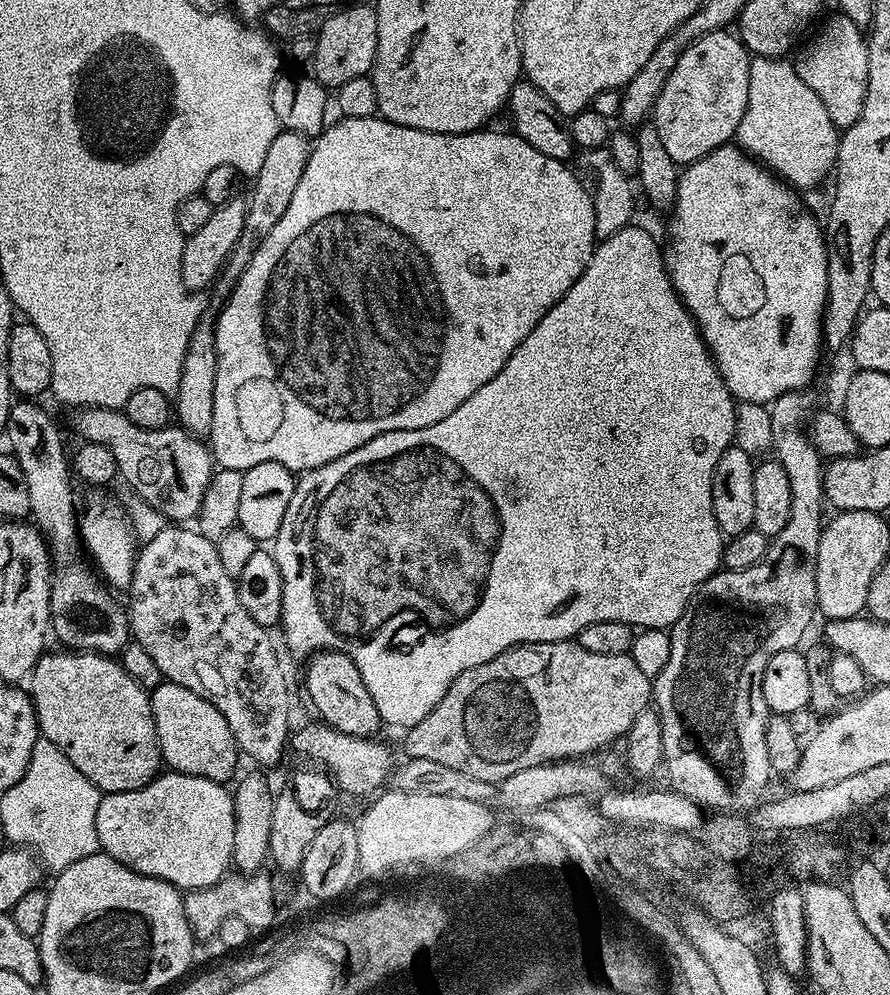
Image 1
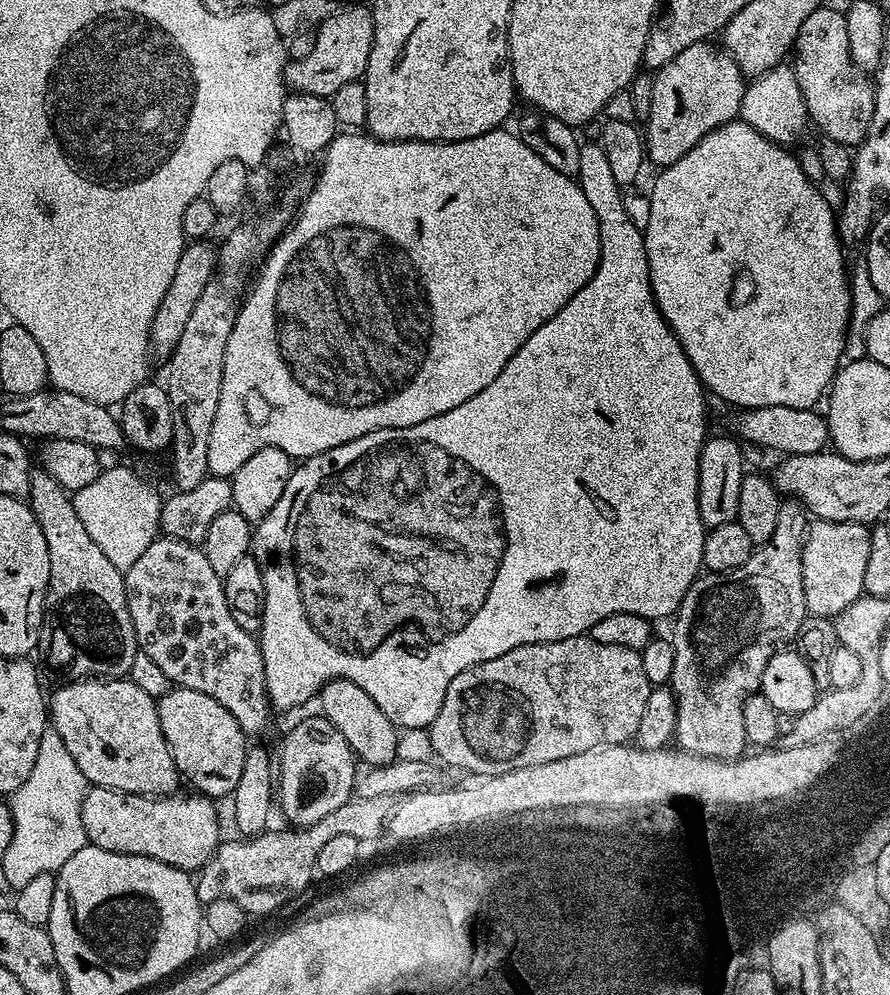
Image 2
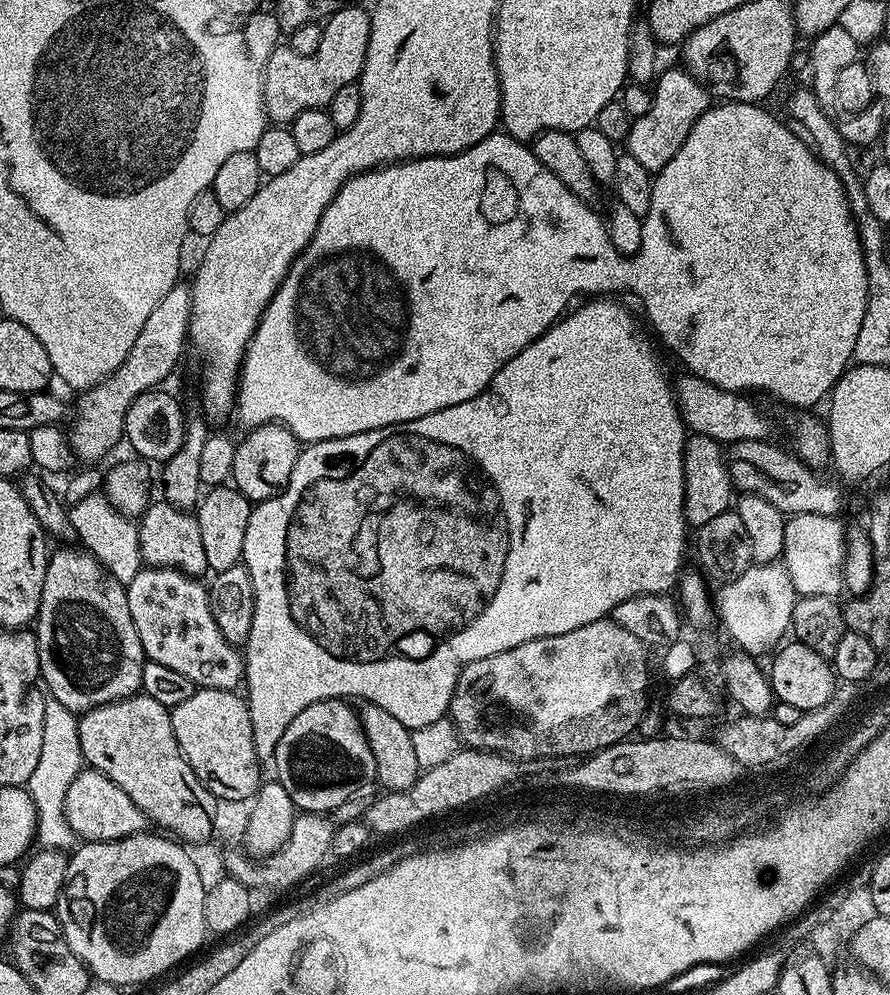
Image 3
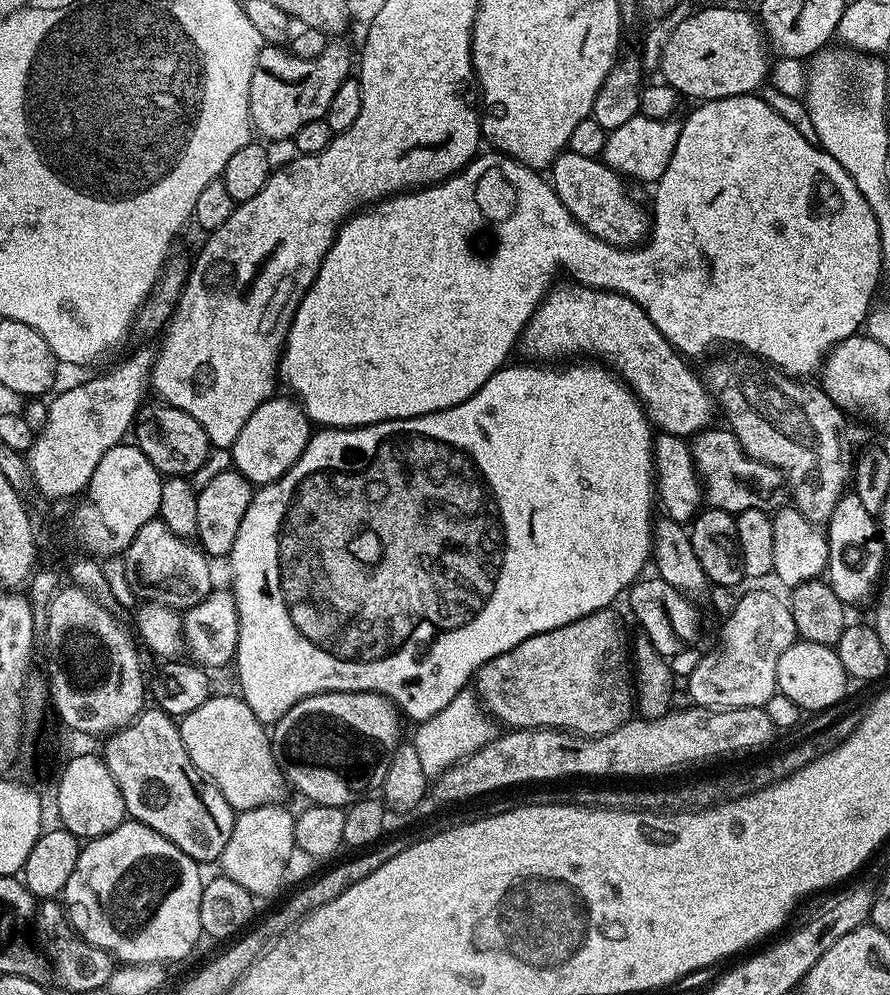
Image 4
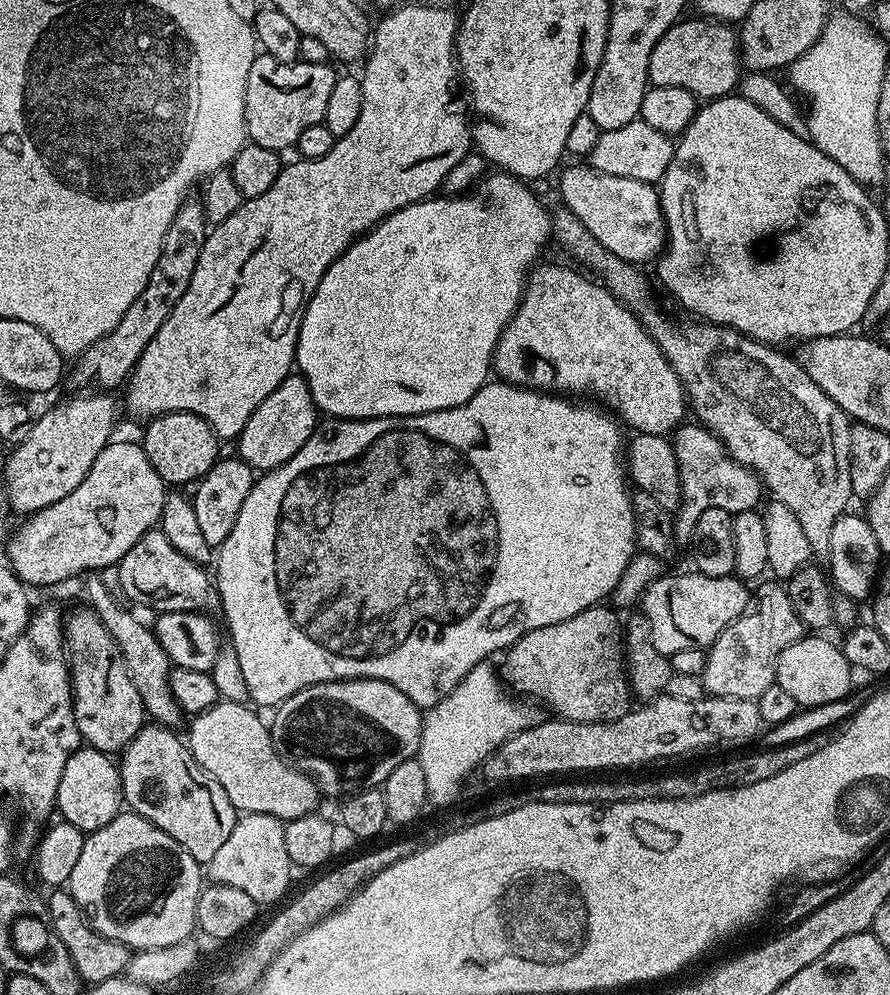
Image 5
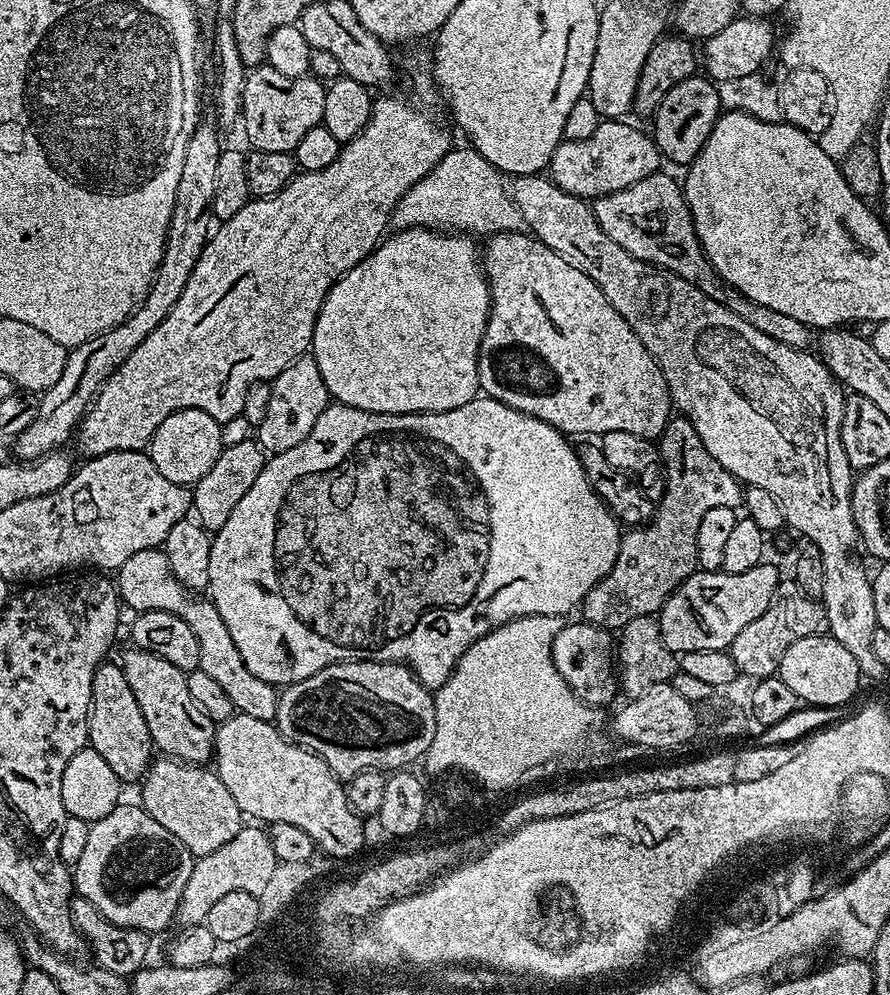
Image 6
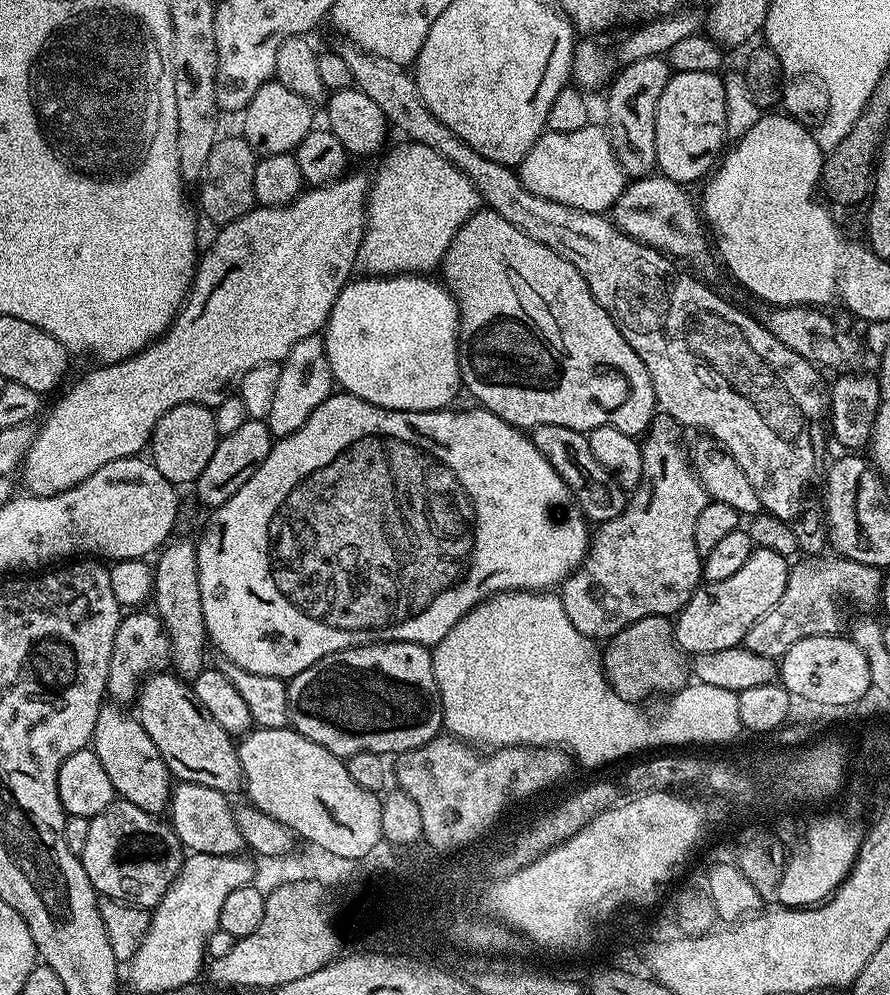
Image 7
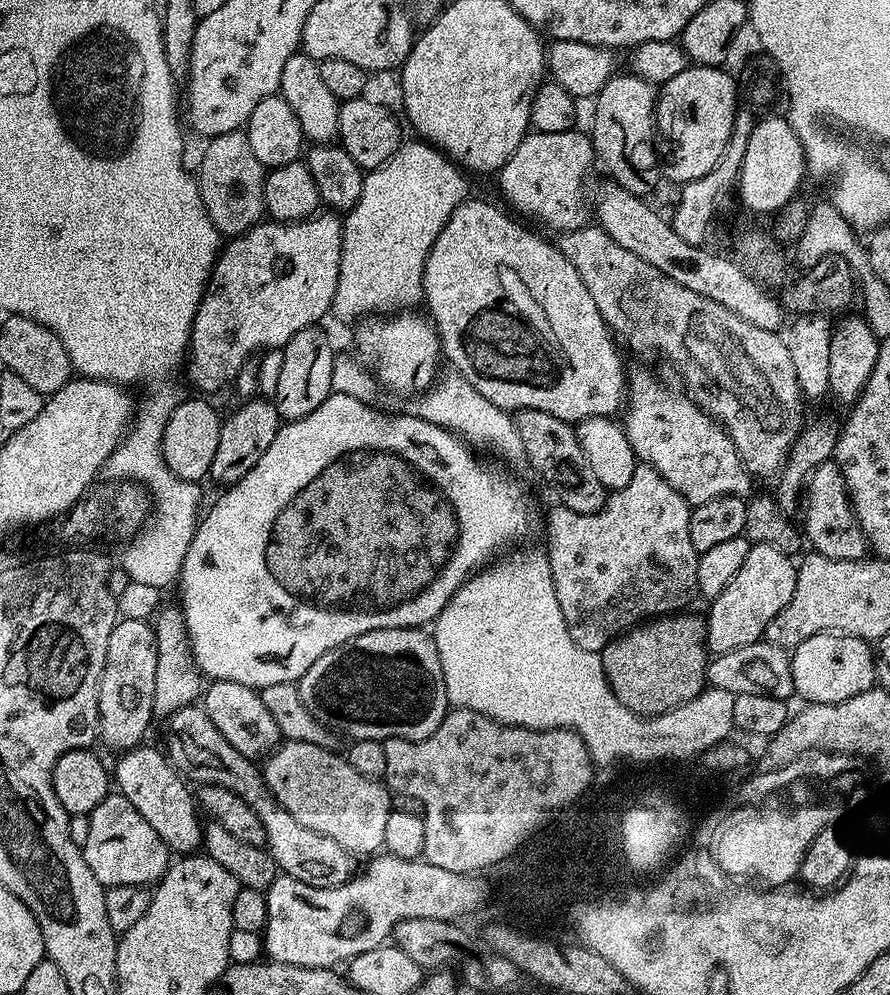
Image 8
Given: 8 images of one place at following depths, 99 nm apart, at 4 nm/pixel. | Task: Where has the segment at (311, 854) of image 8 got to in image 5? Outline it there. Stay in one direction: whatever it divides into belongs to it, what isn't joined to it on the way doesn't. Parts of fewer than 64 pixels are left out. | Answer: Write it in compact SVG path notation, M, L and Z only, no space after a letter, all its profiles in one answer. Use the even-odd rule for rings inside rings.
M96 574L89 575L87 578L89 580L84 584L84 592L88 595L87 607L96 613L97 618L102 622L102 626L106 626L106 630L110 630L110 634L116 639L116 644L122 650L122 658L126 658L130 678L134 678L134 686L138 686L138 694L144 703L145 713L155 723L175 729L176 723L182 719L182 713L176 704L176 699L172 697L172 687L168 681L170 661L168 655L162 650L155 631L149 625L147 628L131 612L133 609L127 603L121 602L113 594L110 594Z

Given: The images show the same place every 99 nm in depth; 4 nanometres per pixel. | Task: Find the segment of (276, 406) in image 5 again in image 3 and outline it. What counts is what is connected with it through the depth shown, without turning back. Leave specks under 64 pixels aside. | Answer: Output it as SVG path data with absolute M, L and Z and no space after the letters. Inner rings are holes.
M269 422L251 429L244 441L235 445L231 483L247 500L259 502L280 495L280 491L290 482L294 462L298 462L302 451L301 441L285 424Z

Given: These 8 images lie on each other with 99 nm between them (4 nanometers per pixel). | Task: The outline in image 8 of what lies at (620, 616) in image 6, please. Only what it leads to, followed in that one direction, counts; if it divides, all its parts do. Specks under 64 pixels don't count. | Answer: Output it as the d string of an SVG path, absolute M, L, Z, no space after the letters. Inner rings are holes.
M637 463L634 470L634 478L625 488L617 488L605 499L603 505L595 512L580 514L563 506L555 506L548 512L548 552L546 558L550 562L550 570L554 578L554 594L558 594L558 606L562 606L562 618L566 618L566 626L570 630L570 638L582 646L582 650L600 653L605 646L612 641L614 636L621 632L649 619L657 616L666 616L673 612L687 609L692 599L697 599L698 593L698 553L694 550L694 542L690 542L690 514L692 508L688 499L670 482L666 482L658 474L658 470L651 468L649 464Z

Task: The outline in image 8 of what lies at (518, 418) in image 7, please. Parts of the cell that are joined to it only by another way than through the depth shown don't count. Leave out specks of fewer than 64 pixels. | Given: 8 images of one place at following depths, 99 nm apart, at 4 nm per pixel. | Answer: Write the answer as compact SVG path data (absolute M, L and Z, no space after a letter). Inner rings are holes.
M466 199L450 214L449 220L442 226L441 233L438 234L425 260L422 304L428 307L427 315L436 325L436 335L440 338L443 359L447 363L449 360L452 363L451 367L459 372L462 378L466 378L466 382L470 382L470 386L474 386L474 390L478 390L482 398L490 398L494 406L503 408L509 414L515 414L519 408L529 408L546 410L546 414L554 414L554 418L562 418L569 422L579 422L585 420L587 416L615 417L626 404L624 360L616 349L617 341L608 323L602 318L598 306L594 306L594 298L590 298L590 290L586 290L586 282L582 282L578 270L570 266L570 262L553 241L551 244L550 241L543 240L538 233L523 228L519 224L521 223L519 219L511 220L503 212L505 209L500 208L495 208L484 200Z

